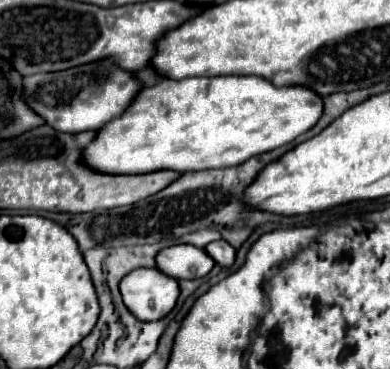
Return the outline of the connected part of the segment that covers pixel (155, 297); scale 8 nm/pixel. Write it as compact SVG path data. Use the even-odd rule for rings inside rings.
M135 269L127 273L119 283L119 291L125 307L139 321L157 321L165 317L179 297L177 279L159 273L159 269Z

